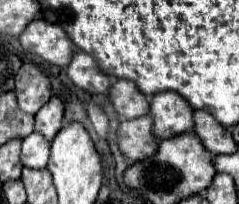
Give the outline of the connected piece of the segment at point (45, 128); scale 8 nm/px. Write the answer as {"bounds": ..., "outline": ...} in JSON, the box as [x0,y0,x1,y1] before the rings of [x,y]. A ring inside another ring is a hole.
{"bounds":[34,96,64,142],"outline":[[[52,96],[50,102],[42,106],[42,110],[38,110],[38,114],[34,116],[34,132],[42,134],[48,142],[52,142],[52,138],[62,128],[62,116],[64,116],[64,104],[60,98]]]}

